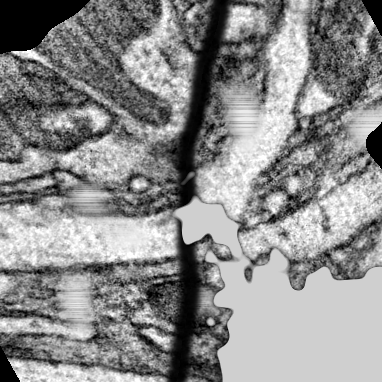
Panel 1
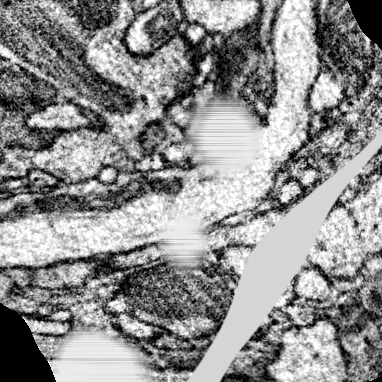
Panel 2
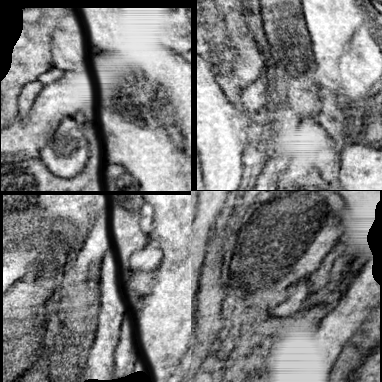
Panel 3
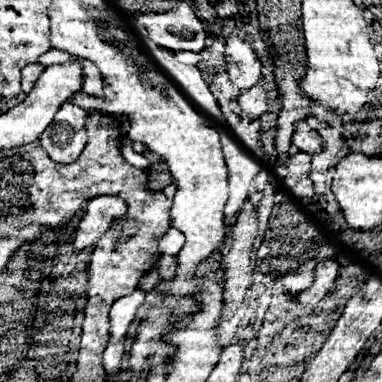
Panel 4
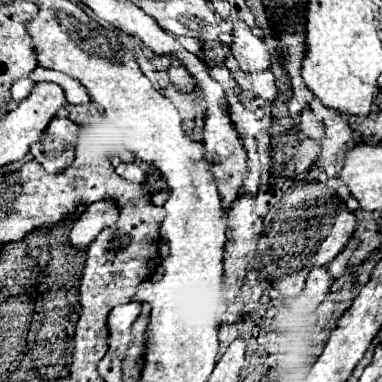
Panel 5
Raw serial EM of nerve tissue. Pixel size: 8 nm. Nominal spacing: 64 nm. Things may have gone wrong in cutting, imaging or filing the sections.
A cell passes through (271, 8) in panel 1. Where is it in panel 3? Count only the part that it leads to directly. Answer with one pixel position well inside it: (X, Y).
(61, 100)

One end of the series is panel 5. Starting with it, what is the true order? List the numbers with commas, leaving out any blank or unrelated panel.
5, 4, 3, 2, 1

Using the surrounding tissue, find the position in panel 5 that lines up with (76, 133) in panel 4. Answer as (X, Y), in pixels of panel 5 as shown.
(66, 144)

